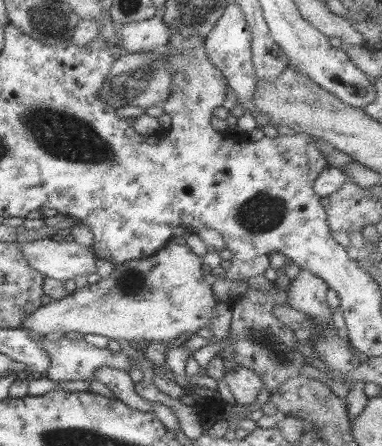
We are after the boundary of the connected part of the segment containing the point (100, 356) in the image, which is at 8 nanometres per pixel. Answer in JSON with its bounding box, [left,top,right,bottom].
[38,337,140,381]

